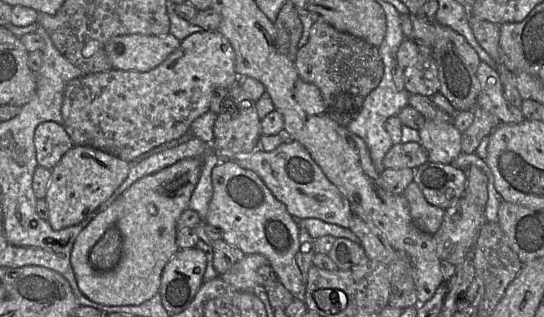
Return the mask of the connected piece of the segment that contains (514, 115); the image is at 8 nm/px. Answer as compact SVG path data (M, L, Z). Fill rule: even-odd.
M481 62L477 78L480 91L477 106L496 115L501 123L519 124L525 119L520 108L509 103L504 96L504 88L495 68Z

